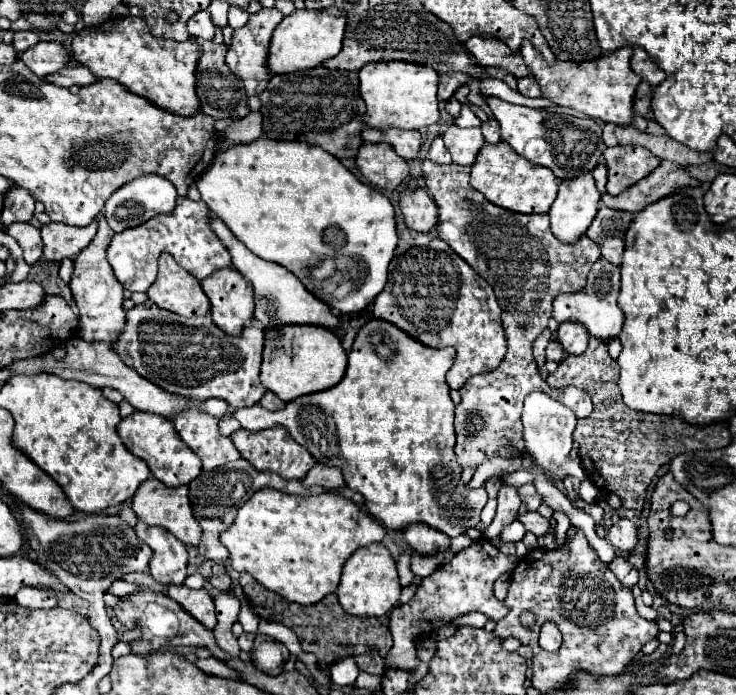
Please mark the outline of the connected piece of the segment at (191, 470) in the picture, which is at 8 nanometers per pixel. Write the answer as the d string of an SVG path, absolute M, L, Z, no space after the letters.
M134 411L132 415L128 415L126 419L122 419L118 423L118 435L122 439L122 443L126 445L126 449L140 457L142 461L148 463L152 475L162 481L168 487L180 487L180 485L188 485L194 477L198 477L198 473L202 471L200 459L196 457L196 453L192 449L188 449L180 437L174 431L174 425L170 419L162 417L162 415L152 415L152 413L142 413L142 411Z

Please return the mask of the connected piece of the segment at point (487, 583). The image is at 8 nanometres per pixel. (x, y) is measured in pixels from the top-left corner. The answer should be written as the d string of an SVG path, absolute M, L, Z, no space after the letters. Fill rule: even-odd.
M480 539L472 547L454 555L454 559L450 563L442 565L430 577L420 581L420 587L416 589L414 597L408 603L400 605L392 611L390 631L394 631L394 647L390 649L386 659L394 661L398 667L410 671L420 663L416 657L414 643L426 627L432 625L432 631L436 631L436 629L444 627L446 623L450 623L452 619L456 619L464 613L470 613L470 611L480 611L494 621L502 619L508 613L508 607L494 597L492 585L494 585L496 577L510 573L516 567L516 563L518 563L518 557L508 557L508 555L500 553L488 539L484 539L484 541Z

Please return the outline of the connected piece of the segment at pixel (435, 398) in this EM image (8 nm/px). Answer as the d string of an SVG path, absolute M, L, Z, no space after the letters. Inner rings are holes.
M370 319L356 335L348 355L346 375L338 385L298 397L286 403L280 411L268 411L254 405L238 409L234 417L248 431L262 431L276 425L288 429L288 433L304 445L318 463L338 467L344 473L346 485L364 497L366 511L380 519L388 529L402 531L410 523L424 523L448 537L458 537L480 525L480 513L488 495L484 487L462 487L462 467L454 457L454 403L450 399L450 387L446 385L446 373L454 365L454 357L456 351L452 347L426 347L390 323Z

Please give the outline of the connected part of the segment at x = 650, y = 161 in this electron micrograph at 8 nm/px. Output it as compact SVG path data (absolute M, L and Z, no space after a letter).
M616 145L604 151L608 183L606 189L610 195L620 195L646 175L650 175L660 159L654 157L648 149L638 145Z

